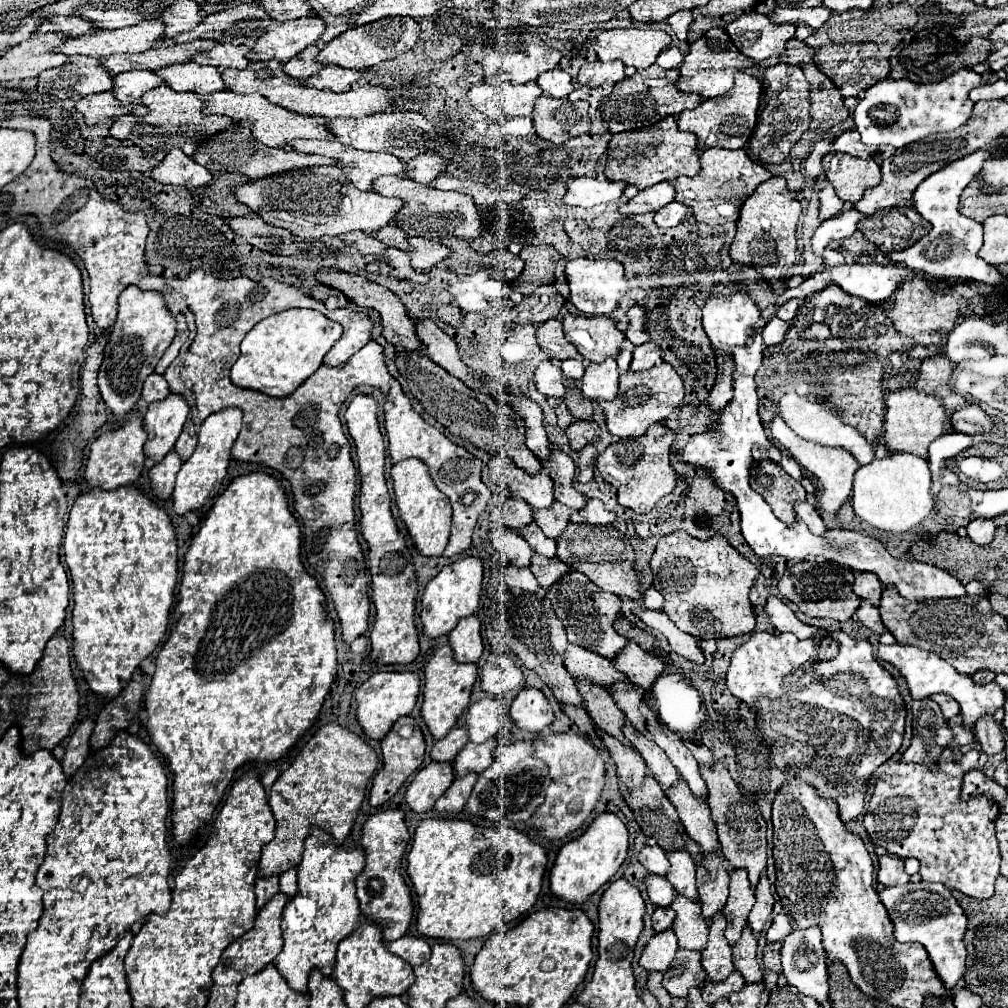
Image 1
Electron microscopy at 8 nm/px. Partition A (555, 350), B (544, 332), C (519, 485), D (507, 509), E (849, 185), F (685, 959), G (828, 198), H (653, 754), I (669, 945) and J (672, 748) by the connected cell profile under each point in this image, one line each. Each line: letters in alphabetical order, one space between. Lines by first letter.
A B
C
D
E
F
G
H
I
J

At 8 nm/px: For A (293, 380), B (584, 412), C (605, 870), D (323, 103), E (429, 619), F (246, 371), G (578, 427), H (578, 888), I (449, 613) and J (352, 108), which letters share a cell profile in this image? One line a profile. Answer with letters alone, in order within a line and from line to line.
A F
B
C H
D J
E I
G

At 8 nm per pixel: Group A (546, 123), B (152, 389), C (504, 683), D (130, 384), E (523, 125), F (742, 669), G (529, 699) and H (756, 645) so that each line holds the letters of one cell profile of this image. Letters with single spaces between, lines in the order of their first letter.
A
B
C
D
E
F H
G

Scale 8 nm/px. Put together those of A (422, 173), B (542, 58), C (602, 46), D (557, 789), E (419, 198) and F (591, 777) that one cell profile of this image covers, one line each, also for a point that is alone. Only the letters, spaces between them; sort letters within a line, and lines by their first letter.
A
B
C
D F
E

